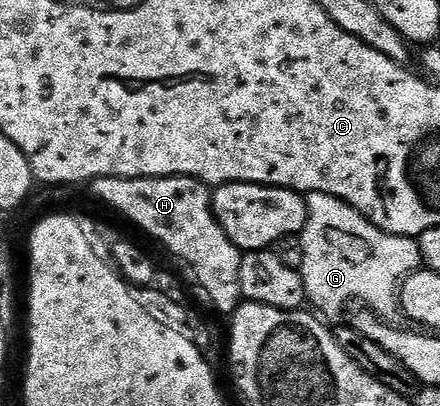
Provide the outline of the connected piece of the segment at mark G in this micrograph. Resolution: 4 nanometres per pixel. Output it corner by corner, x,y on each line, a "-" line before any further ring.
311,193
308,200
308,220
300,235
304,256
300,275
304,278
304,294
307,302
325,316
336,315
347,303
357,299
367,310
376,312
385,321
395,320
401,314
401,284
421,266
419,242
407,235
391,235
378,229
365,215
344,203
338,197
326,193

